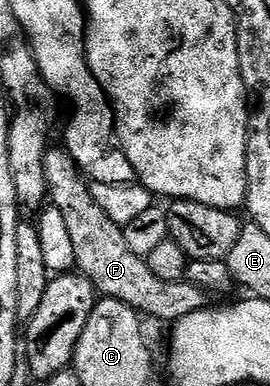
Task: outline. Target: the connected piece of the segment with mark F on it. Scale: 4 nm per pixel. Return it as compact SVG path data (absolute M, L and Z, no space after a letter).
M49 148L44 155L43 171L46 175L50 205L62 213L67 234L73 243L75 268L80 276L86 278L96 288L101 298L118 299L145 318L157 317L160 321L168 321L167 323L181 321L186 315L205 308L204 290L199 289L197 285L191 285L186 279L183 281L158 279L158 275L150 271L147 260L134 255L134 251L126 247L122 226L114 223L110 215L106 215L102 207L98 207L91 188L86 184L85 178L66 149Z

